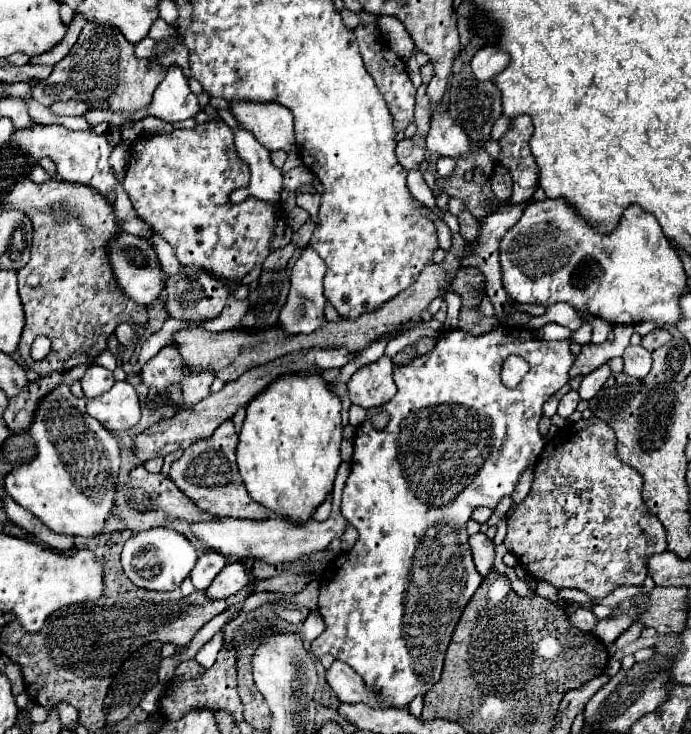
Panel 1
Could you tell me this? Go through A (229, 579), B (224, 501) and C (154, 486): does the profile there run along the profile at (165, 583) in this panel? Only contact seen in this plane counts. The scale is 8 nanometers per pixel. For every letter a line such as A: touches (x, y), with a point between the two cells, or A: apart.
A: apart
B: apart
C: touches (176, 531)

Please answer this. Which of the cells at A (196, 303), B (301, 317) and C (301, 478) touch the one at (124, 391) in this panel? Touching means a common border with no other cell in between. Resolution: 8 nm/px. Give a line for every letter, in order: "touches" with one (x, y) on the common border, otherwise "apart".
A: apart
B: apart
C: apart

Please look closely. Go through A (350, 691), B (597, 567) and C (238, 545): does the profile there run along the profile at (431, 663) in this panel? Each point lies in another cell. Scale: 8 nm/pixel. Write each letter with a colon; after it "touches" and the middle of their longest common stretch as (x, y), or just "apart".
A: touches (362, 680)
B: touches (541, 453)
C: touches (342, 493)

